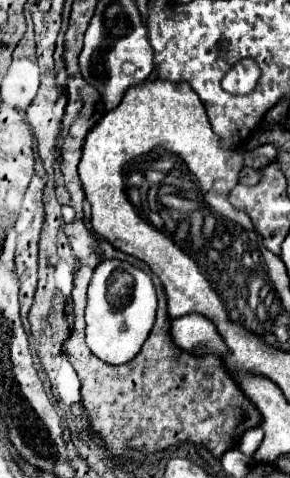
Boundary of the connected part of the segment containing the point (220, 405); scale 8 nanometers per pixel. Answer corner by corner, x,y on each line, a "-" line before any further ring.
84,85
80,89
80,97
84,101
82,111
72,123
68,137
62,143
62,175
64,185
70,193
70,205
76,211
76,221
72,225
64,225
64,233
68,243
80,261
80,267
74,275
72,303
74,303
74,327
64,345
64,353
68,355
78,379
82,381
82,405
86,407
88,421
92,431
104,441
104,445
112,451
112,455
122,455
124,449
138,449
142,453
156,453
176,443
196,443
206,447
214,457
222,457
224,451
236,447
240,443
242,431
258,427
262,415
256,405
242,393
238,385
234,385
228,371
222,363
204,355
198,357
194,353
186,353
178,349
170,337
170,315
166,309
166,297
162,285
156,287
158,293
158,313
156,323
142,347
142,353
128,361
126,365
106,365
102,363
84,343
84,307
86,307
86,287
92,279
94,269
104,259
126,259
122,251
116,251
110,243
98,241
86,229
82,221
82,205
84,191
78,177
78,161
82,157
82,145
88,131
102,119
106,113
100,93
92,85

